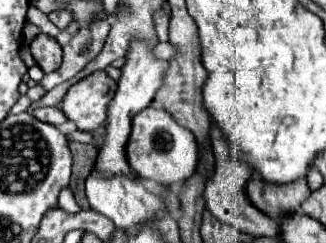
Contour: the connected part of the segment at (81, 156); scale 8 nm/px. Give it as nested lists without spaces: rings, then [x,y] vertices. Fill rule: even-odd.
[[[72,143],[70,151],[72,151],[72,159],[74,159],[74,163],[72,163],[72,177],[70,177],[70,189],[72,189],[74,197],[76,197],[76,203],[82,209],[90,209],[86,193],[84,193],[84,179],[86,179],[86,175],[92,171],[92,167],[96,163],[98,149],[92,143],[90,145]]]

